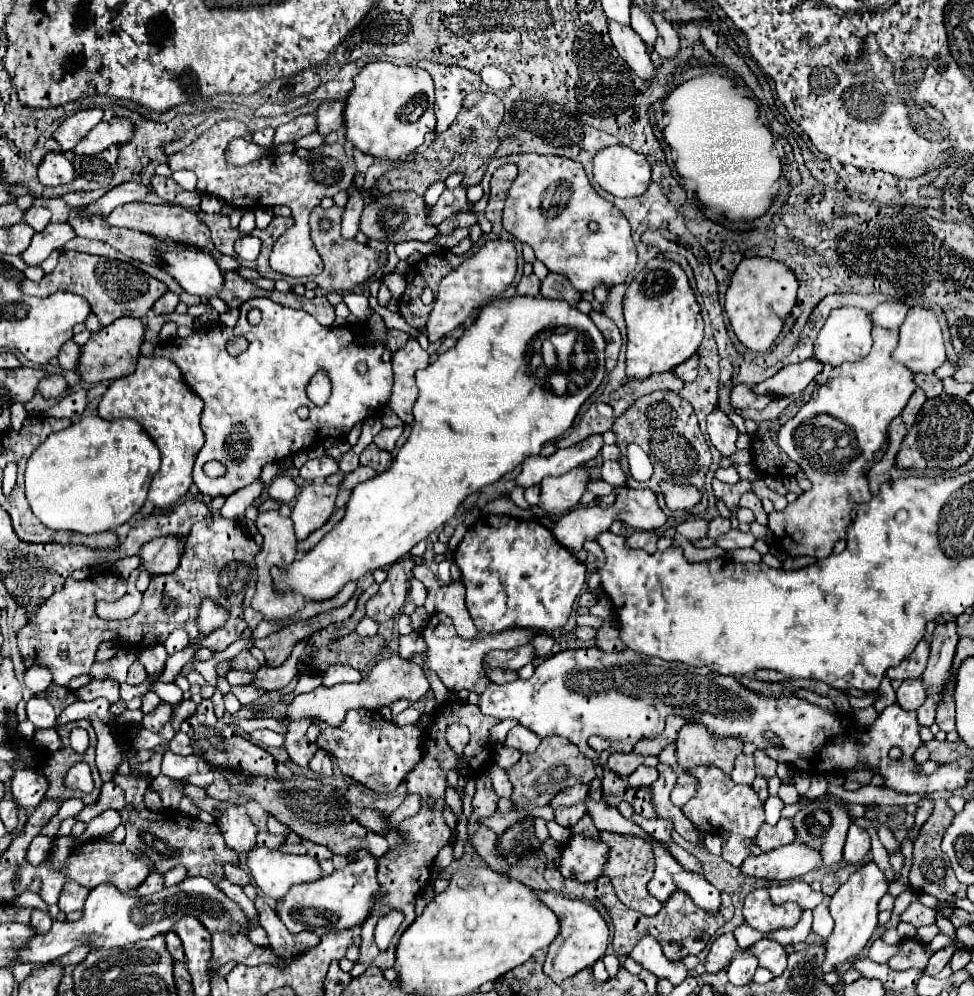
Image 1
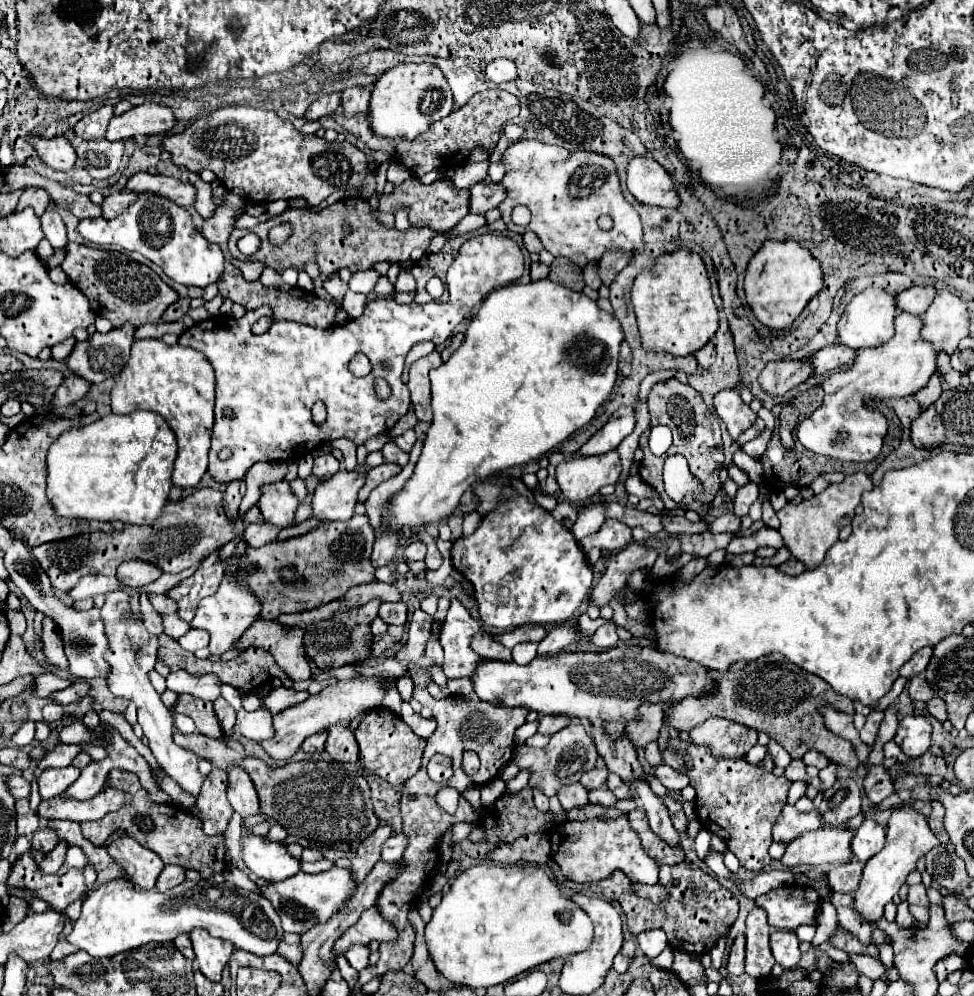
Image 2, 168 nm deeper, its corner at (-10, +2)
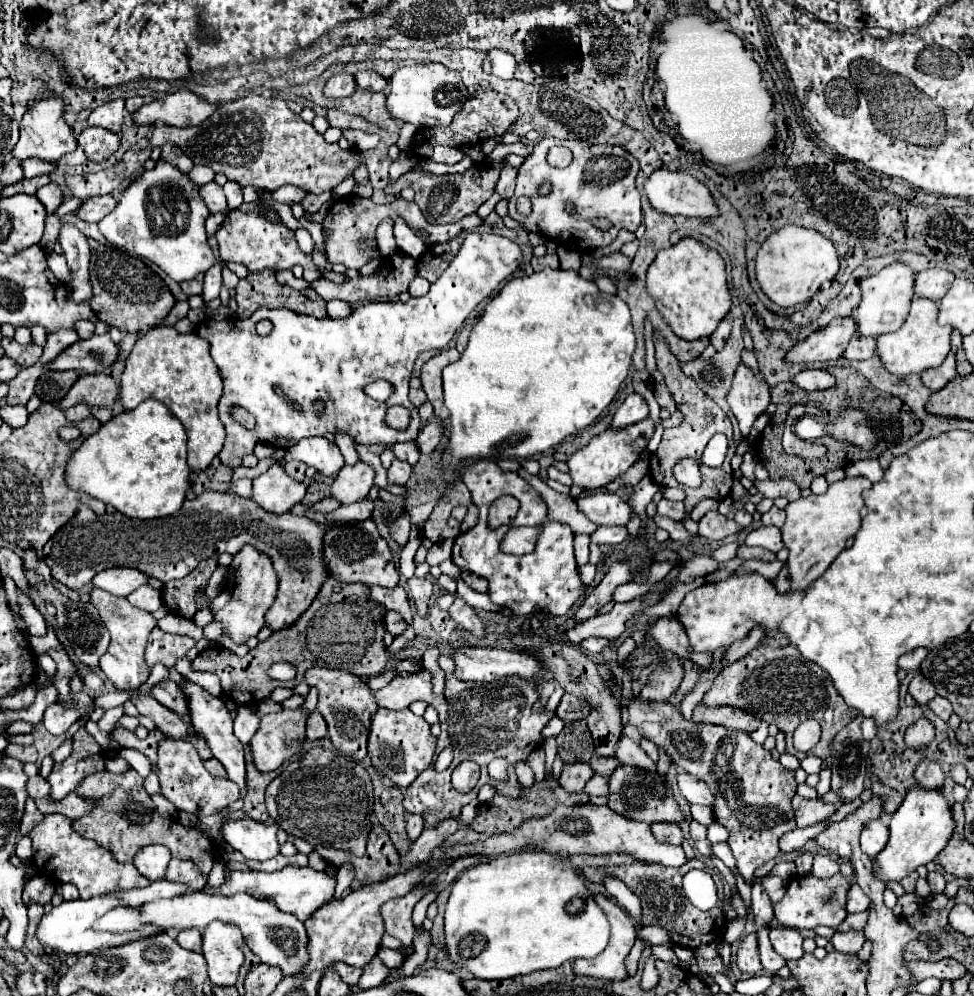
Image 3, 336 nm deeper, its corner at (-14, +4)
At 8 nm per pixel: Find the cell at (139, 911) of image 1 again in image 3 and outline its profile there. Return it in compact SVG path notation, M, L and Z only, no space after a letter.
M194 891L194 893L184 893L184 895L172 897L172 899L158 899L152 903L144 903L142 907L118 905L112 911L108 911L104 917L100 917L92 929L110 931L110 933L132 933L144 925L154 925L154 927L160 927L162 931L174 935L184 929L202 931L212 921L238 925L246 945L260 957L260 961L268 963L268 965L278 965L284 971L284 975L298 973L302 969L302 965L306 963L304 923L300 923L296 917L290 917L288 913L282 913L274 905L274 901L256 899L256 897L250 897L248 893L236 893L236 895L226 897L226 895L206 893L206 891Z

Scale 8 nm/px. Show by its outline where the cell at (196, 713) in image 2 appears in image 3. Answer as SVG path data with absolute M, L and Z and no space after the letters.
M170 679L162 681L160 685L152 687L152 697L156 701L160 701L162 705L166 705L170 711L178 713L178 715L186 715L188 713L188 697L184 695L184 691Z

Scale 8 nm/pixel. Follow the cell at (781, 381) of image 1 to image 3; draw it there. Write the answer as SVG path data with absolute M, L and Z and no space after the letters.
M854 335L844 351L844 359L870 359L876 353L876 341L870 337Z

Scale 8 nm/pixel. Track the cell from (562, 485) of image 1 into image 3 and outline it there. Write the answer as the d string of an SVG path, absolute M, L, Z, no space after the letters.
M646 419L638 425L630 425L626 429L618 429L618 431L606 429L604 433L594 437L586 447L582 447L578 453L574 453L568 459L568 473L574 481L574 485L582 487L586 493L606 487L610 481L620 477L622 473L626 473L630 465L636 463L638 453L648 445L648 439L652 437L652 433L654 433L654 423L650 419Z

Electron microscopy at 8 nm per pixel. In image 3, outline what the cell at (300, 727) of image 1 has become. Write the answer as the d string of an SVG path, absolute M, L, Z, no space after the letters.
M314 711L314 713L308 717L308 729L306 729L306 737L308 737L310 741L318 741L318 739L328 737L326 721L324 721L324 717L322 717L318 711Z

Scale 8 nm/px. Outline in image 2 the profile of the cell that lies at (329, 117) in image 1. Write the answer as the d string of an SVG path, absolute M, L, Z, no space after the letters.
M354 85L342 91L342 109L346 115L354 115L354 113L366 113L368 111L368 103L370 103L370 89Z

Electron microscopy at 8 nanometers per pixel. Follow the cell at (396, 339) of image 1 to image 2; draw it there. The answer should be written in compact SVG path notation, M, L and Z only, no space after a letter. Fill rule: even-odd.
M484 233L484 235L474 235L458 249L454 263L446 273L446 285L450 291L450 299L446 303L430 301L422 305L418 303L402 305L396 303L394 299L374 299L368 301L364 315L360 315L358 319L350 319L342 325L318 329L294 321L272 321L270 329L264 335L254 335L250 327L254 321L258 321L264 315L272 317L272 311L266 305L256 311L248 311L240 319L234 319L230 315L216 315L202 323L194 323L190 329L186 329L180 335L178 343L202 351L210 359L216 373L216 411L214 411L216 419L212 429L208 473L220 483L230 483L234 479L242 479L244 473L258 461L286 461L288 457L294 459L296 453L298 457L302 457L312 449L320 447L322 443L340 437L346 437L356 445L362 445L366 443L366 439L390 431L398 423L398 419L406 415L410 407L408 387L402 383L402 371L404 371L406 353L412 349L412 345L420 341L432 341L434 345L444 345L452 335L452 329L466 317L466 313L470 313L478 303L482 303L488 297L488 293L492 293L494 289L516 283L522 271L524 271L524 255L520 247L506 235ZM354 353L364 353L370 359L372 371L366 377L354 377L350 373L348 363L354 357ZM382 361L386 361L388 367L382 367ZM376 377L384 377L390 383L392 387L390 399L382 401L376 397L374 393ZM318 399L324 401L328 409L328 419L322 425L314 425L310 419L310 407ZM224 407L230 407L234 411L232 419L224 417L222 413ZM222 447L232 449L232 457L228 461L218 459L218 451Z

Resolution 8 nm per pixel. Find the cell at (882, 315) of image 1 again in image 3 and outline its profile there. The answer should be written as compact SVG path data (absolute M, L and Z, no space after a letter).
M924 269L916 275L914 293L916 297L924 297L930 301L940 301L950 289L954 275L946 269Z

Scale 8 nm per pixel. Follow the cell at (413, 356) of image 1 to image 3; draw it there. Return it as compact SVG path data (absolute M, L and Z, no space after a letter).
M450 347L450 349L444 349L440 355L428 359L424 365L422 365L422 373L420 373L420 383L422 383L422 389L426 391L428 395L428 401L432 403L434 407L434 417L438 421L446 421L450 413L446 413L446 407L442 403L442 369L450 363L454 363L456 359L460 357L460 353Z

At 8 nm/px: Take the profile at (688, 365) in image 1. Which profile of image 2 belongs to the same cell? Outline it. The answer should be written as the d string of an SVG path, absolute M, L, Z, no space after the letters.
M708 341L700 351L696 351L696 359L698 359L698 365L700 367L708 367L714 363L716 359L716 351L714 351L714 341Z

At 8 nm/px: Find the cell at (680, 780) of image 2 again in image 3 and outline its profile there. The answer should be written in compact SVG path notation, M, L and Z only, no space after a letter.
M678 771L676 773L676 779L678 779L678 787L680 787L682 795L690 803L700 803L700 805L712 807L714 795L710 793L710 789L708 789L708 785L704 781L698 781L694 775L690 775L686 771Z

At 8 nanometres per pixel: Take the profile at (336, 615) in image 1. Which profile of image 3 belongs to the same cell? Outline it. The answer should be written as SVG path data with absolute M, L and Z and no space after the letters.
M396 585L394 589L386 589L386 587L370 587L368 589L370 597L378 603L382 603L386 609L394 609L398 613L402 613L402 617L410 623L412 621L412 609L408 605L408 595L404 591L404 587Z

